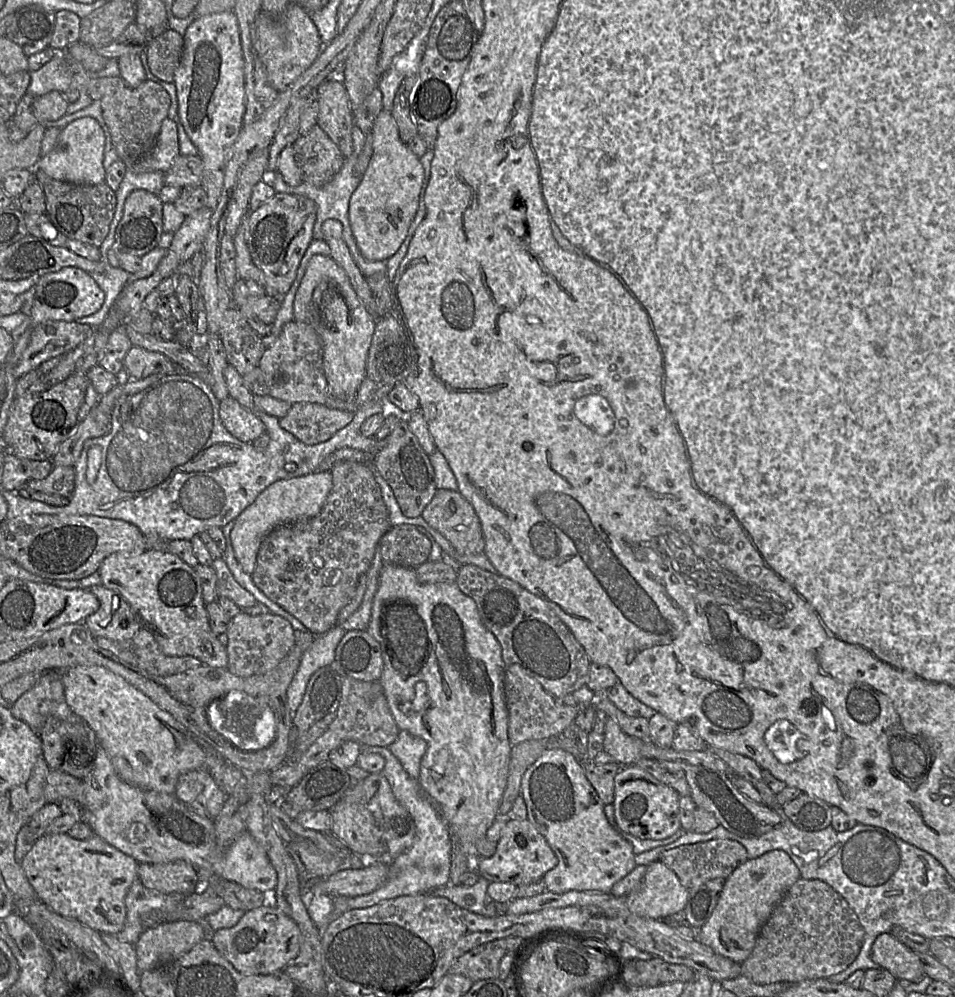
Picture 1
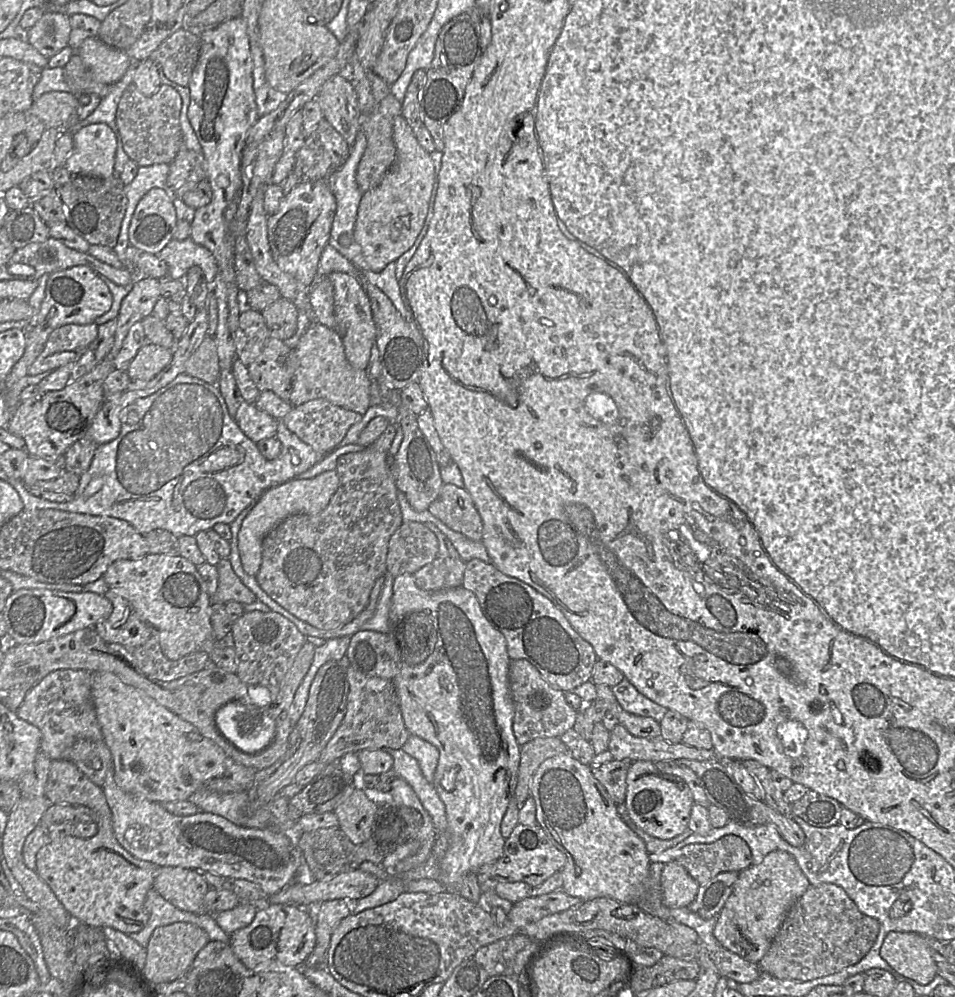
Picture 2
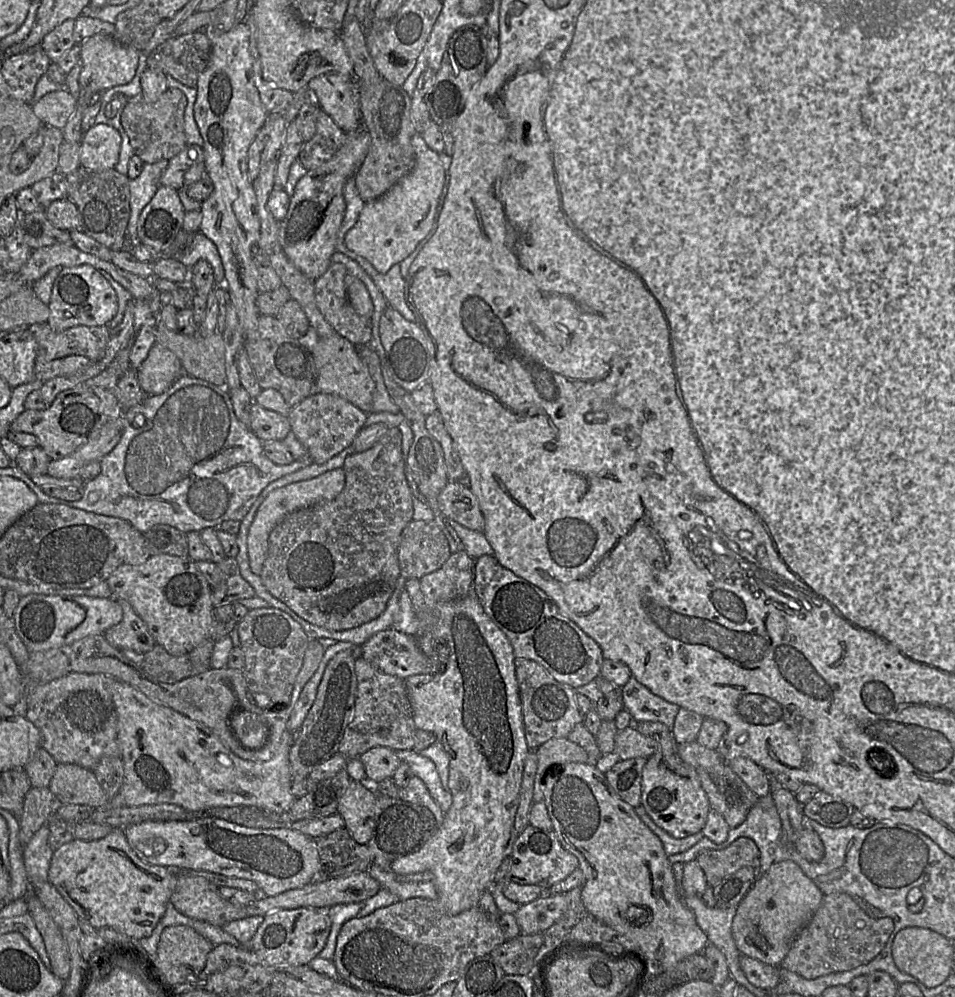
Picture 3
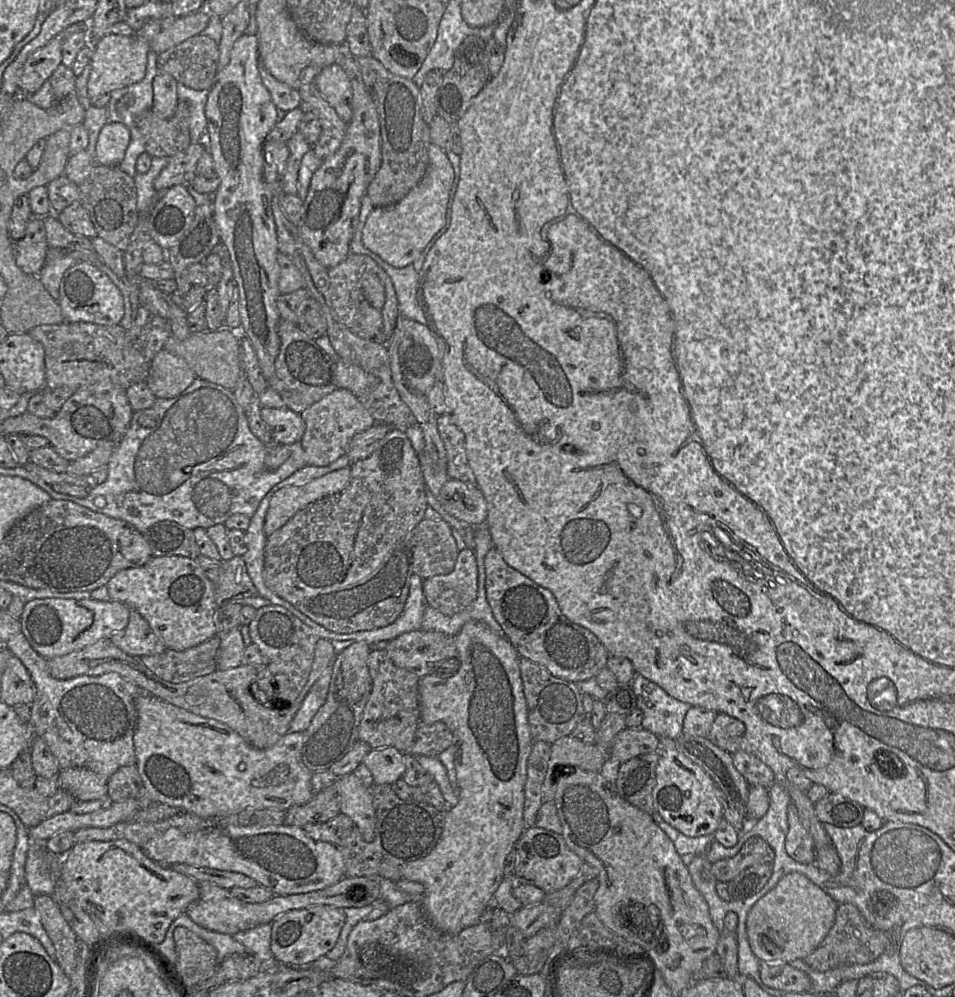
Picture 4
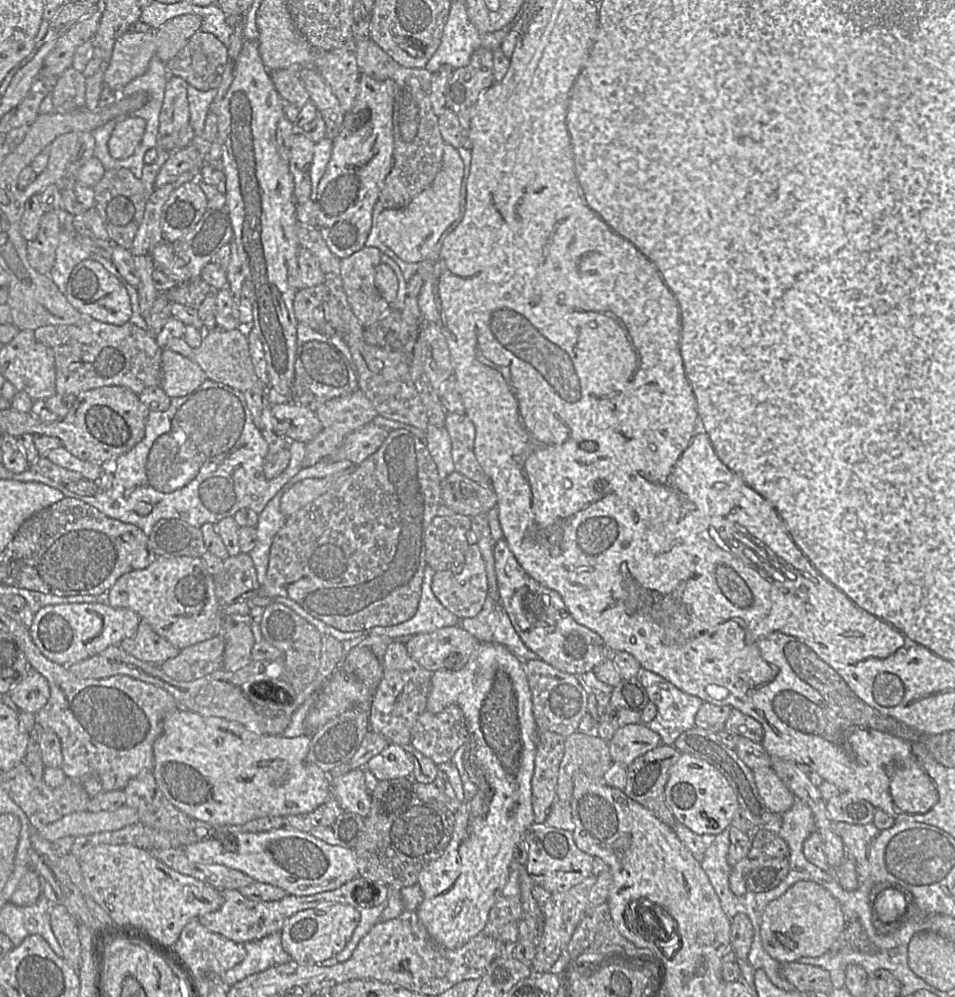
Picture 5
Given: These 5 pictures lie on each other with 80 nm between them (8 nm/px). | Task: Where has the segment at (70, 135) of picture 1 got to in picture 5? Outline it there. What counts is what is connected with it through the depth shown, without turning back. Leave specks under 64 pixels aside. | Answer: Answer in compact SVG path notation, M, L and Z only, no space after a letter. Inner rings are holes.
M133 115L116 120L118 121L108 141L109 153L115 159L126 159L140 144L146 121Z

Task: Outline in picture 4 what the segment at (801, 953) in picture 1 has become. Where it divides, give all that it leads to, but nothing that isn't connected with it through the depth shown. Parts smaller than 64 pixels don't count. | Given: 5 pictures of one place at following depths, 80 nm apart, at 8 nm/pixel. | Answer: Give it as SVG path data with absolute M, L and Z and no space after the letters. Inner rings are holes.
M851 903L838 904L835 922L820 945L803 960L811 968L820 972L867 964L879 957L890 945L886 932L871 926L858 908Z

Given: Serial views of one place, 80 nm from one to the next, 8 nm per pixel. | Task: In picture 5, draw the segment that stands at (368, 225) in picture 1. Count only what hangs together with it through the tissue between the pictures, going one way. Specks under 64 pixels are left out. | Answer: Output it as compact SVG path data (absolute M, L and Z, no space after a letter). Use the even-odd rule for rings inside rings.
M445 144L442 167L432 184L402 209L382 210L375 218L378 239L406 263L436 260L435 247L460 220L466 203L467 172L456 148Z

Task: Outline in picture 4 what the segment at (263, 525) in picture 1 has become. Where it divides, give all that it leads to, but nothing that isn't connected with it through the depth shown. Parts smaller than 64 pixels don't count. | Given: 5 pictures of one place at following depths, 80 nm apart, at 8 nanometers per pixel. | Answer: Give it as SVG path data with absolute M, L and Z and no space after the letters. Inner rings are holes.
M350 467L337 469L302 485L278 490L270 500L264 532L269 537L285 525L298 511L333 494L343 491L350 483Z

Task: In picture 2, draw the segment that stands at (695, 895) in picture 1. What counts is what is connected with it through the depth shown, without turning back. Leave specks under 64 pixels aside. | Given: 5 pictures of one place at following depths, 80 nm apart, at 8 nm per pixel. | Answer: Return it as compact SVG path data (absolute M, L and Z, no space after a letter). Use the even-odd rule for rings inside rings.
M725 872L700 886L689 905L691 911L703 919L716 917L732 894L740 872Z

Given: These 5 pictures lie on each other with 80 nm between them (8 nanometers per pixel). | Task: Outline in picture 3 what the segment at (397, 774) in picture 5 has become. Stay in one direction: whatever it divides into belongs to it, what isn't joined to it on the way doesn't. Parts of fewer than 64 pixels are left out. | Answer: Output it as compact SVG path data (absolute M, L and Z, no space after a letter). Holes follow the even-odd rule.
M383 746L370 748L359 759L365 767L366 777L374 782L391 778L401 763L393 749Z

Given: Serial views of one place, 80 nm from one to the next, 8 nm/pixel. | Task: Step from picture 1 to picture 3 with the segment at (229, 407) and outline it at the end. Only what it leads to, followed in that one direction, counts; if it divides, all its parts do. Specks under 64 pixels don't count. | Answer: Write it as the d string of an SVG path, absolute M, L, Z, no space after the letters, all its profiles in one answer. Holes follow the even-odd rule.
M256 403L250 406L250 424L248 428L264 442L282 441L292 432L286 415L265 409Z

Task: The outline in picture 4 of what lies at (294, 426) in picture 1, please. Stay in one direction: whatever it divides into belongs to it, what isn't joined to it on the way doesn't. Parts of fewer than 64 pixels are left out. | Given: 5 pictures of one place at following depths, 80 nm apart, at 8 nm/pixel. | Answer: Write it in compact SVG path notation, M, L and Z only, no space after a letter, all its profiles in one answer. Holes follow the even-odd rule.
M337 389L300 413L305 432L300 443L306 453L307 466L326 466L346 454L352 438L374 425L364 404L349 390Z

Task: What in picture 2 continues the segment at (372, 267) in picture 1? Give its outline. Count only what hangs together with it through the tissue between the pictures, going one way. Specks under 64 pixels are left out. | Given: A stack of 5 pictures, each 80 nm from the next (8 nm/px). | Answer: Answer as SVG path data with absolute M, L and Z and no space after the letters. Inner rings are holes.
M360 128L345 163L328 177L328 185L337 203L328 245L341 254L343 247L339 238L346 233L352 235L363 194L356 181L356 172L365 148L366 136Z

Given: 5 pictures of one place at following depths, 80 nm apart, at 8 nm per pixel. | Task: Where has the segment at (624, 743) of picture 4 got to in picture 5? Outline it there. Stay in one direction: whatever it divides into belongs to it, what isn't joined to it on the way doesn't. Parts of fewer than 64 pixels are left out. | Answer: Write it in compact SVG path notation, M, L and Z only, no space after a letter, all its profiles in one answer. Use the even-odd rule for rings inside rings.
M628 724L618 729L608 742L613 762L624 767L661 744L661 737L644 724Z

